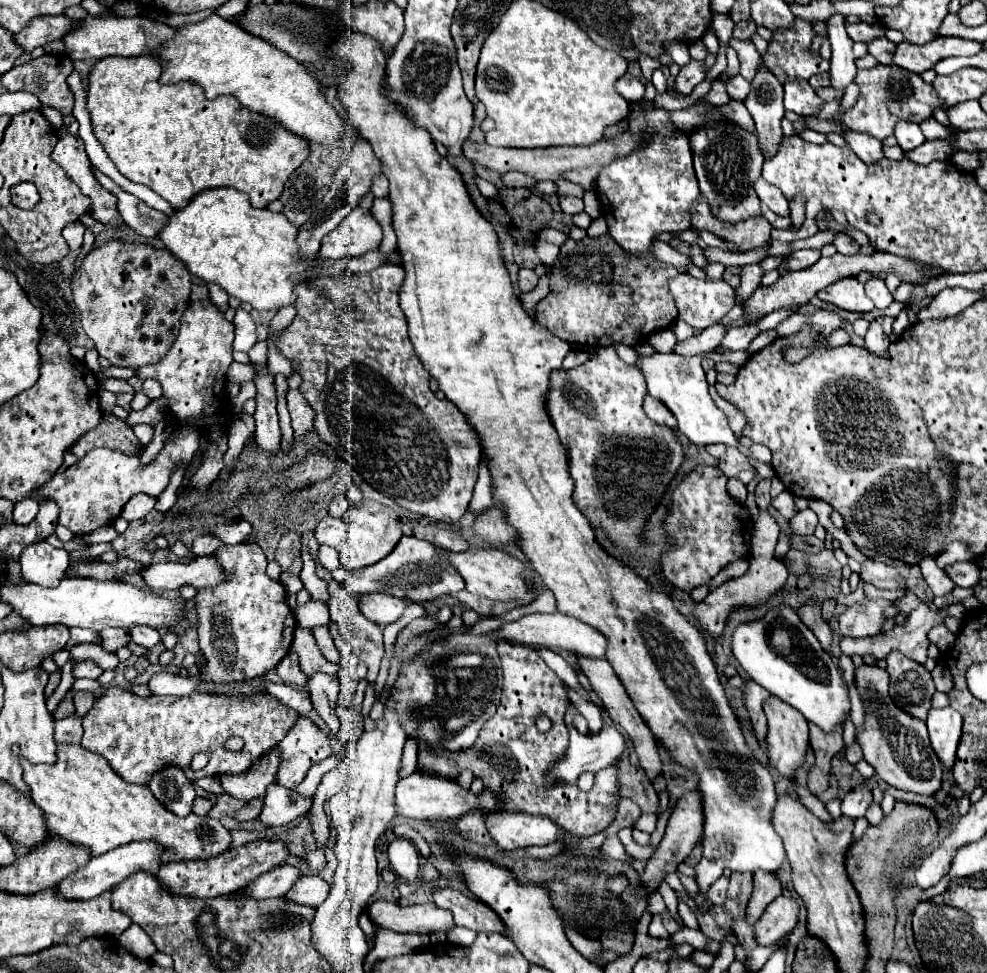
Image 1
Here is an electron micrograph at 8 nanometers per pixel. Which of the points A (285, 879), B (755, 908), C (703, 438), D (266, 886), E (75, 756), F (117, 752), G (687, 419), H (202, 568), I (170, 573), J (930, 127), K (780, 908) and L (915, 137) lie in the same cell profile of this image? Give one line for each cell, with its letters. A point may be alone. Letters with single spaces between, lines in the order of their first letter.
A D
B
C G
E
F
H I
J
K
L

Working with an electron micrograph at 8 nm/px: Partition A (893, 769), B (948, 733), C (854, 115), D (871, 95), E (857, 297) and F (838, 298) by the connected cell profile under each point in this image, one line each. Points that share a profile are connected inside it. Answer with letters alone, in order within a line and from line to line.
A
B
C D
E F

